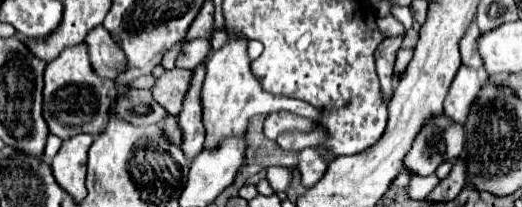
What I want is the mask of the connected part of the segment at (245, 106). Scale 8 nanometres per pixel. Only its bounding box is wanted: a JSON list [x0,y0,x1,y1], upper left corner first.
[201,31,319,149]

